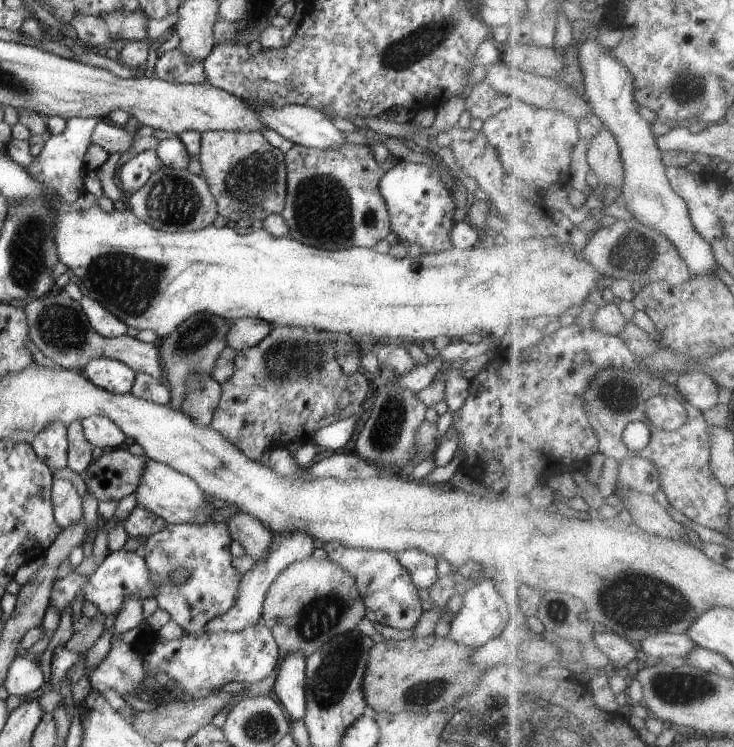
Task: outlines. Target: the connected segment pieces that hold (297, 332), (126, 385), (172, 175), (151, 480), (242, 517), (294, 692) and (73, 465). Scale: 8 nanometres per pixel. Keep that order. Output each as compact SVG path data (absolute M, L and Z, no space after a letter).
M278 326L252 348L237 353L234 374L220 384L222 396L210 424L211 428L222 432L222 436L226 436L226 440L232 442L250 460L258 461L266 450L286 447L286 444L298 440L309 444L320 428L330 426L338 420L358 416L361 417L360 423L367 415L364 400L368 390L368 376L356 373L348 377L344 374L336 360L334 340L326 336L325 331L311 327Z
M96 358L83 367L82 374L97 388L117 394L131 393L136 372L120 361Z
M163 165L140 190L131 194L128 204L132 213L140 220L144 220L155 230L168 233L203 230L213 224L219 215L216 202L202 175Z
M148 459L142 480L137 488L137 506L160 516L167 524L208 524L216 510L206 498L206 492L192 478L177 472L166 464Z
M241 511L230 516L226 520L226 526L228 526L232 541L242 545L246 554L254 560L254 564L258 564L260 560L266 560L273 534L256 518Z
M290 654L280 661L273 697L280 702L290 720L304 721L306 716L306 660L302 654Z
M74 420L66 430L69 443L67 466L79 475L90 466L95 449L84 437L80 422L81 420Z

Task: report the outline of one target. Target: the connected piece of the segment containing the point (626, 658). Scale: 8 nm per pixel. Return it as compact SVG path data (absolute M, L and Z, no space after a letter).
M601 629L594 639L597 648L606 654L612 663L618 663L621 670L638 656L637 644L613 631Z

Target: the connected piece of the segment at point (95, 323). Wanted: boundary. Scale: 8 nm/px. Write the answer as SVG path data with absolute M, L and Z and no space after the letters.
M86 295L81 302L81 308L94 331L100 336L116 338L116 336L127 335L129 327L99 304L96 299L90 299Z

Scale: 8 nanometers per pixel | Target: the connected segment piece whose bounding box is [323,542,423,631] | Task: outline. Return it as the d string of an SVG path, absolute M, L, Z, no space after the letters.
M338 542L326 543L323 551L330 562L338 564L342 570L354 576L360 598L366 609L374 612L377 623L400 631L416 626L423 614L418 588L410 579L408 570L400 564L400 560L396 560L394 553L346 548Z

